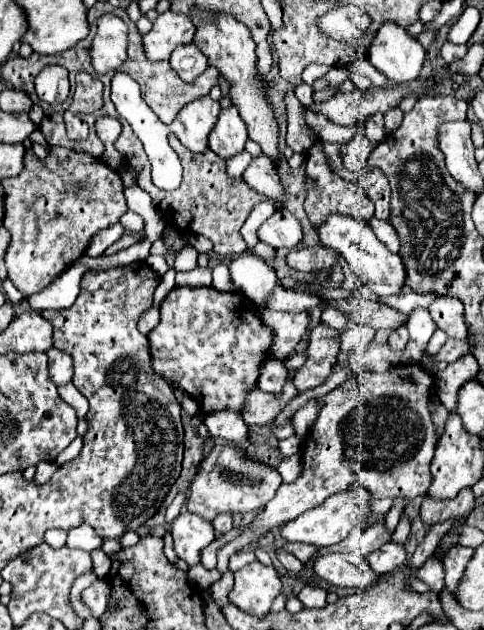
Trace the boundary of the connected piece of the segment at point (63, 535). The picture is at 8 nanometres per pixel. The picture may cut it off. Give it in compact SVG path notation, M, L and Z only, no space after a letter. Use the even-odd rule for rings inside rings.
M50 529L44 534L44 541L52 548L59 549L66 545L67 532L61 529Z

